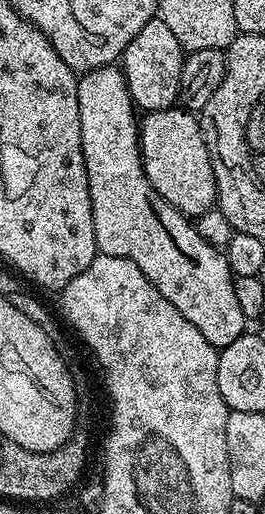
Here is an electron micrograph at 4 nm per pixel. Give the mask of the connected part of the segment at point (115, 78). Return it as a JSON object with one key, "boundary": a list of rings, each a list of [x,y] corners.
{"boundary":[[[117,66],[97,67],[78,75],[78,108],[80,109],[80,145],[84,153],[84,165],[88,173],[88,193],[92,197],[92,225],[96,233],[96,245],[103,255],[124,257],[132,261],[152,281],[152,285],[204,337],[211,345],[219,349],[232,345],[248,327],[244,313],[240,313],[240,304],[236,302],[234,281],[236,276],[230,271],[225,254],[219,248],[208,245],[200,237],[197,226],[183,215],[148,181],[142,164],[142,151],[138,148],[139,116],[134,102],[130,100],[130,90],[126,76]]]}

